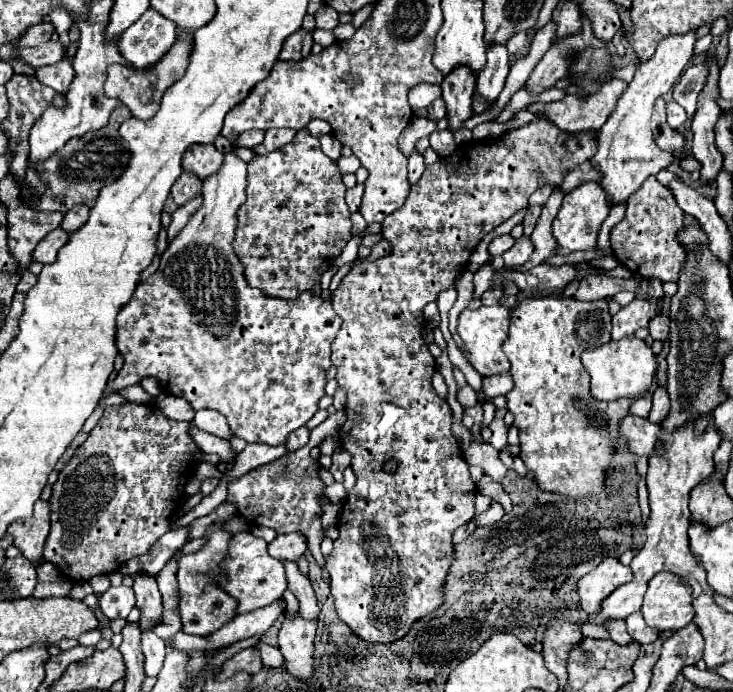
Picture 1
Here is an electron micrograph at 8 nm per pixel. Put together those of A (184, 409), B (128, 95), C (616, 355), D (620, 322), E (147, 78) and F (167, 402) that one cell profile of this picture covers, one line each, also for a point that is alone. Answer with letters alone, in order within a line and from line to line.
A F
B E
C
D

